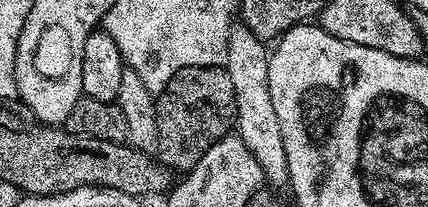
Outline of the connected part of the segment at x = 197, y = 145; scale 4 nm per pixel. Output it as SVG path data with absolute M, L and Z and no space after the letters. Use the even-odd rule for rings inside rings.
M189 66L180 68L172 80L156 95L154 103L156 108L156 128L158 129L158 144L156 147L157 161L164 166L169 166L171 171L188 172L216 144L225 136L231 133L236 122L234 109L236 108L236 96L234 95L234 85L228 76L228 72L221 66Z

